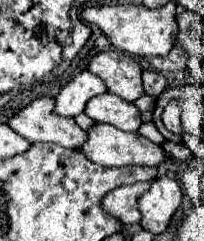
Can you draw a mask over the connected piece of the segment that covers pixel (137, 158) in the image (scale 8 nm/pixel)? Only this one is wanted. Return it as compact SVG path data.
M94 124L86 134L88 138L80 150L88 160L102 166L160 166L168 160L162 146L110 124Z

